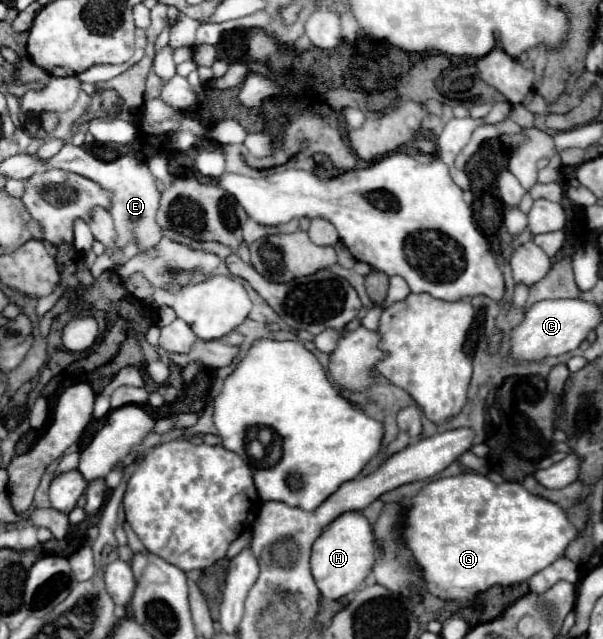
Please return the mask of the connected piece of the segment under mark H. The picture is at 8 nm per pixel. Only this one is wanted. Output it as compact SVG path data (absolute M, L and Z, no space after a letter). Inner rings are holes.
M344 513L334 519L312 547L312 575L322 597L340 599L356 591L372 571L372 565L376 561L374 551L376 547L372 537L372 525L362 513Z

